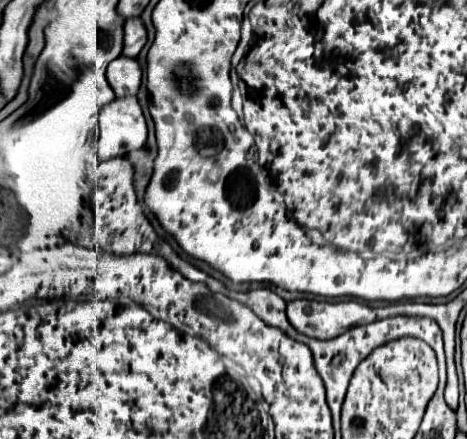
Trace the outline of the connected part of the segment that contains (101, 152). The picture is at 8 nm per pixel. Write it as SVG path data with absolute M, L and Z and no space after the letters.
M136 97L114 99L100 111L98 159L108 161L124 157L146 143L146 121Z

